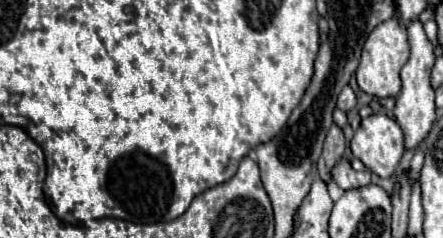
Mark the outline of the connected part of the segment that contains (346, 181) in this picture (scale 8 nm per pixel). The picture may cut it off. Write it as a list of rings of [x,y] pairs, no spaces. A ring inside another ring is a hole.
[[[341,158],[341,162],[337,162],[337,166],[333,166],[331,170],[331,178],[333,182],[343,188],[343,190],[351,190],[351,188],[361,188],[371,184],[371,172],[357,172],[351,168],[351,164]]]

